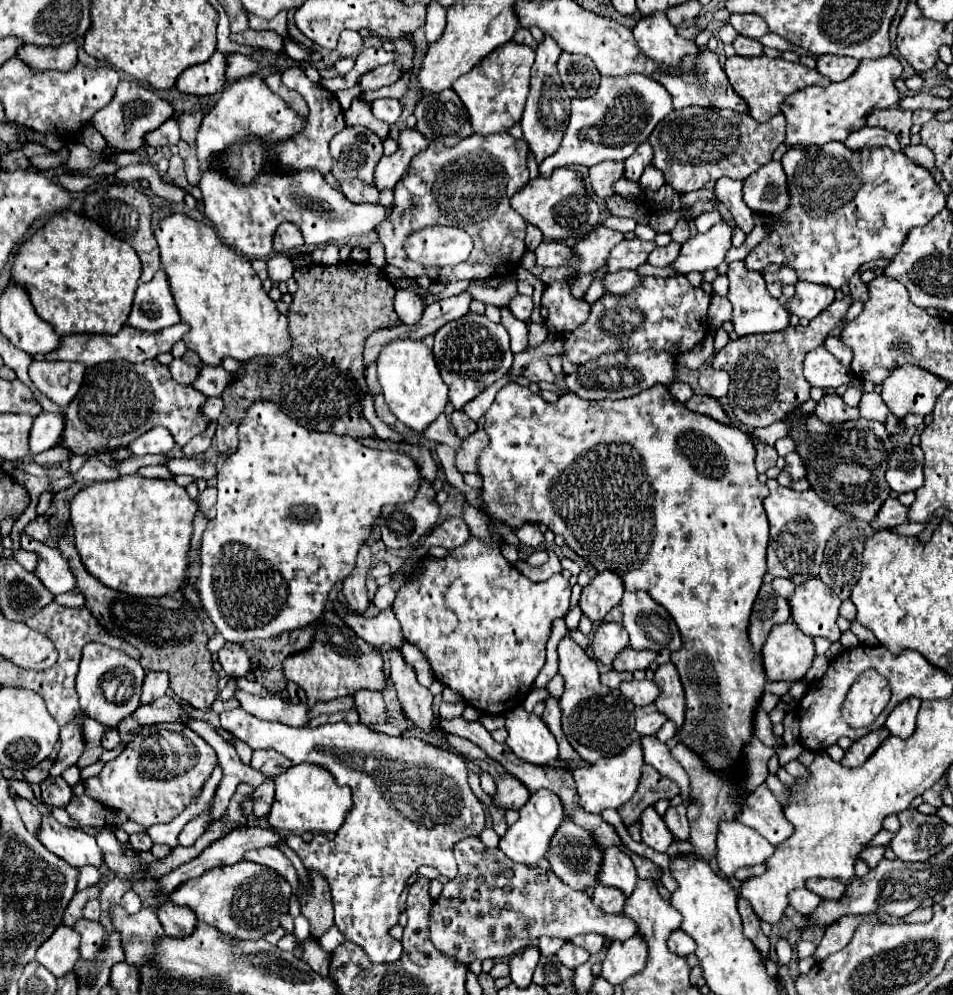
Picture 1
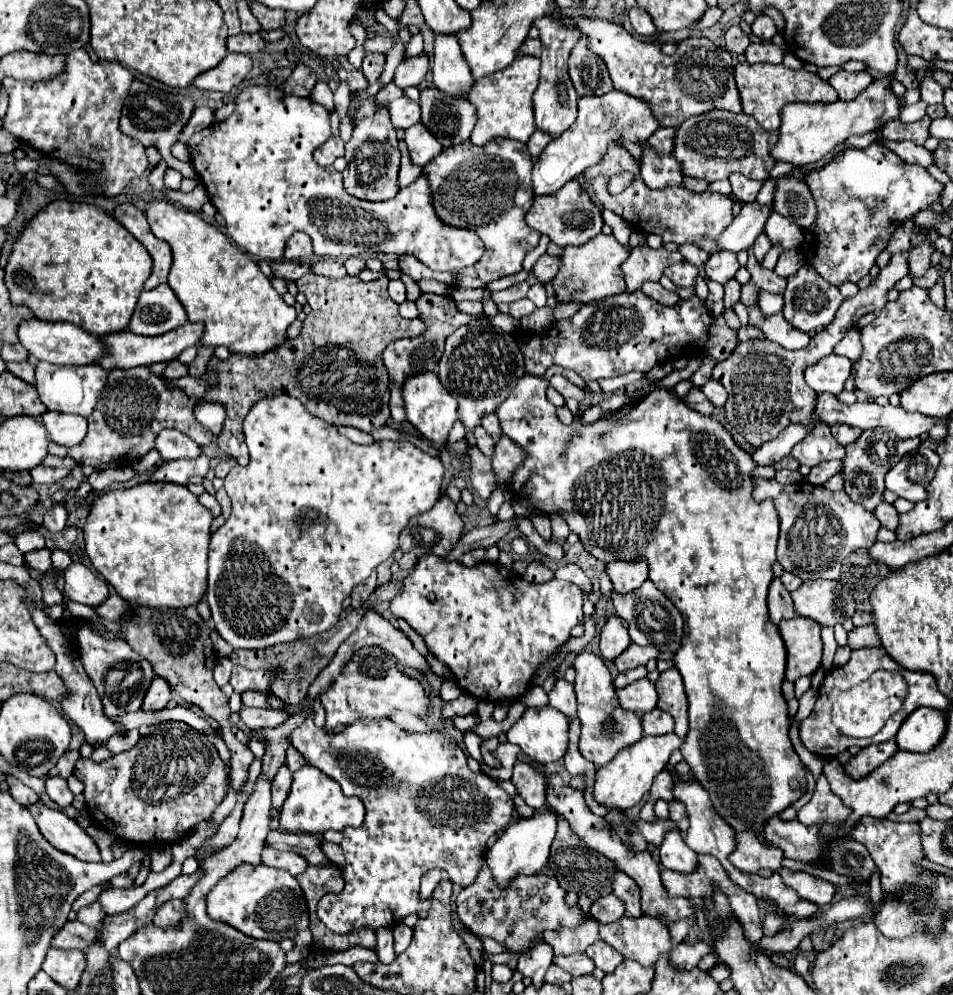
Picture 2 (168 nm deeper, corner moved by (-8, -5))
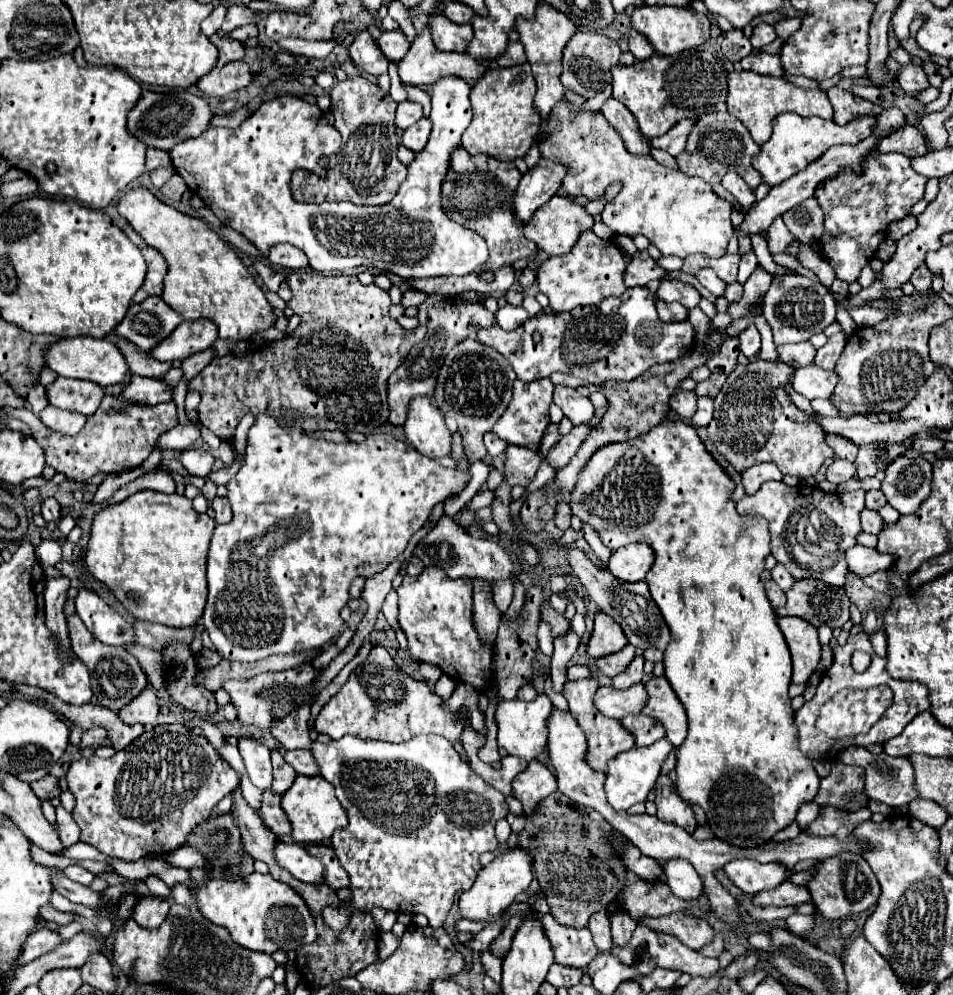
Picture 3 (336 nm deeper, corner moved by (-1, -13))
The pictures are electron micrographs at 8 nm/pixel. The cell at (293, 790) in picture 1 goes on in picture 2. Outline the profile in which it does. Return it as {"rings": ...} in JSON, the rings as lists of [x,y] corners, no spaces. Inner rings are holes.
{"rings":[[[302,766],[300,770],[294,772],[292,790],[280,812],[280,826],[286,832],[302,832],[302,834],[322,834],[326,830],[342,832],[348,826],[362,826],[364,814],[366,810],[360,798],[344,796],[342,788],[324,772],[312,766]]]}

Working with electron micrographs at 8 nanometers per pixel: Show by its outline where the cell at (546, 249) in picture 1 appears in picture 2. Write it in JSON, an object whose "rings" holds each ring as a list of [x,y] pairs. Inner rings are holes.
{"rings":[[[544,254],[544,256],[540,256],[540,260],[534,264],[532,272],[536,274],[536,278],[538,278],[542,284],[546,284],[546,282],[550,282],[550,280],[556,276],[558,266],[560,266],[560,256]]]}

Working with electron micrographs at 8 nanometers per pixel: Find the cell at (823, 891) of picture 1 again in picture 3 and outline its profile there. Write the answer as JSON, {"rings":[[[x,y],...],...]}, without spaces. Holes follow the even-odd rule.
{"rings":[[[785,880],[777,888],[763,890],[763,892],[757,892],[753,896],[753,904],[759,908],[765,908],[765,906],[797,906],[797,904],[809,902],[809,900],[811,900],[809,890],[803,886],[795,886],[789,880]]]}

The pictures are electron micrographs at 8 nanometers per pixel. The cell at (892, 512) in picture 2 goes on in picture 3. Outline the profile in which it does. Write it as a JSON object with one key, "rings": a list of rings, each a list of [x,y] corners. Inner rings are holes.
{"rings":[[[863,508],[859,516],[861,516],[861,528],[863,528],[863,532],[867,532],[867,534],[879,534],[881,532],[883,520],[881,520],[881,516],[875,510]]]}

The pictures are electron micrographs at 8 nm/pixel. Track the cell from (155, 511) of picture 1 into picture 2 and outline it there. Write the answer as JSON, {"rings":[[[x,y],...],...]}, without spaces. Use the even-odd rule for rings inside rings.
{"rings":[[[140,482],[132,488],[118,488],[98,496],[90,506],[82,532],[90,562],[124,600],[150,608],[186,608],[198,604],[206,592],[210,524],[210,510],[206,510],[186,486],[170,482]]]}

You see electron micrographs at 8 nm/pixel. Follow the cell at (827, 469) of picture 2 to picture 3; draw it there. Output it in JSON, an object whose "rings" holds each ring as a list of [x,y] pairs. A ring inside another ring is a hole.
{"rings":[[[833,460],[833,464],[827,468],[827,480],[833,484],[843,484],[855,476],[855,464],[847,460]]]}

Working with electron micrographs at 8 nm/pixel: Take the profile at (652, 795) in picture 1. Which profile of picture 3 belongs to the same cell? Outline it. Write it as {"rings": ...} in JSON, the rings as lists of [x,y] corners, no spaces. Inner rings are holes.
{"rings":[[[561,792],[547,796],[525,820],[517,846],[531,854],[535,878],[547,898],[551,916],[563,926],[585,928],[589,916],[603,910],[625,886],[627,870],[613,856],[605,834],[609,834],[609,824],[601,814],[565,798]]]}

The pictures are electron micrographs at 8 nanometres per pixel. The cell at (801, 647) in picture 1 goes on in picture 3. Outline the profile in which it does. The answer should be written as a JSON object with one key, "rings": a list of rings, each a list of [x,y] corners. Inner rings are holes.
{"rings":[[[783,616],[777,624],[787,640],[793,658],[793,684],[805,684],[817,670],[821,660],[821,644],[817,638],[817,628],[803,618]]]}

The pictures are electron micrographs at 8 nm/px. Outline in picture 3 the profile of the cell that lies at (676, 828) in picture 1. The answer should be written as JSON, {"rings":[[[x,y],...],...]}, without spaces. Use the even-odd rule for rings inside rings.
{"rings":[[[661,774],[655,788],[655,804],[657,804],[657,818],[661,822],[671,822],[685,828],[689,834],[697,828],[697,820],[693,818],[693,810],[687,802],[679,798],[675,792],[673,782],[667,774]]]}

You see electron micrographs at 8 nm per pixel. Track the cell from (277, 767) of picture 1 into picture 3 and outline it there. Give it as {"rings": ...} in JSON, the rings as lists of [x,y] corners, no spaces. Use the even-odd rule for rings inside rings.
{"rings":[[[289,750],[289,752],[285,752],[283,758],[303,776],[317,776],[319,774],[317,762],[315,762],[311,750]]]}

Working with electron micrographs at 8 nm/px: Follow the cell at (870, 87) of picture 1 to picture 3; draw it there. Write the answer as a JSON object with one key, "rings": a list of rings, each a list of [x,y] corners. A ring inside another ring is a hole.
{"rings":[[[785,112],[773,120],[773,136],[761,146],[761,152],[753,158],[753,168],[761,174],[761,180],[769,186],[777,186],[793,174],[805,170],[807,164],[817,160],[825,150],[837,144],[857,144],[865,140],[875,126],[873,116],[861,116],[847,126],[839,126],[829,120],[821,120],[817,116],[803,118],[795,112]]]}

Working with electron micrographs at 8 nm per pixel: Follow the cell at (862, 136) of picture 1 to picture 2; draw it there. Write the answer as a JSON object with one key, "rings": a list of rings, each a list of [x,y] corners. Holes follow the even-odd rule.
{"rings":[[[878,138],[876,142],[888,146],[892,152],[896,152],[904,162],[908,164],[918,164],[918,166],[930,166],[932,164],[932,152],[926,150],[924,146],[918,146],[914,142],[892,142],[892,140],[884,140],[884,138]]]}

